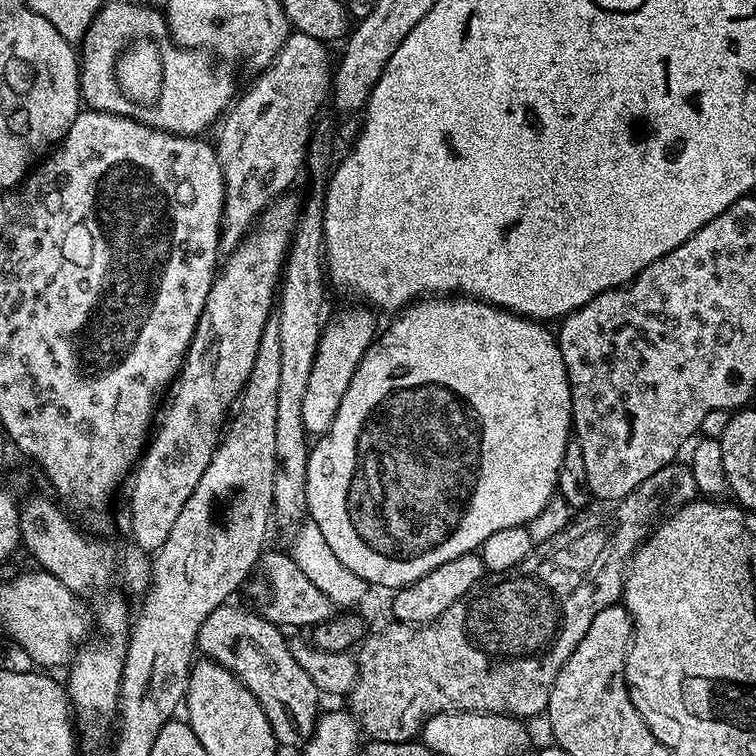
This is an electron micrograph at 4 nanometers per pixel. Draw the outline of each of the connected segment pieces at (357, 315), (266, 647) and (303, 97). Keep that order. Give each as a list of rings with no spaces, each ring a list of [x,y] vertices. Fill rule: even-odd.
[[[368,306],[356,307],[360,308],[342,309],[320,330],[318,350],[310,370],[310,382],[306,382],[306,394],[302,398],[302,422],[309,437],[319,438],[330,430],[334,414],[338,414],[338,406],[342,406],[342,394],[346,394],[350,378],[354,378],[354,370],[358,370],[358,362],[362,362],[366,350],[378,335],[377,313]]]
[[[229,602],[218,606],[218,610],[214,610],[214,614],[206,618],[206,622],[202,622],[196,647],[207,659],[233,672],[242,682],[242,686],[246,686],[246,690],[250,690],[250,694],[258,698],[258,706],[262,706],[262,714],[266,714],[274,730],[277,745],[284,747],[285,744],[288,748],[299,749],[307,744],[314,734],[316,721],[322,712],[322,708],[319,708],[322,693],[314,686],[314,678],[310,678],[310,674],[306,674],[306,670],[298,666],[298,658],[294,658],[286,640],[284,644],[283,635],[285,636],[285,633],[280,625],[270,623],[259,611],[247,612],[246,609],[239,608],[236,602]]]
[[[295,30],[289,31],[286,42],[272,65],[263,69],[257,75],[260,77],[245,92],[243,89],[235,103],[224,113],[219,125],[220,133],[217,134],[216,140],[214,139],[224,179],[224,216],[220,220],[221,253],[227,254],[236,249],[240,241],[252,231],[264,209],[277,196],[291,189],[288,187],[305,167],[312,126],[321,115],[320,107],[323,106],[324,100],[326,104],[329,99],[334,83],[334,64],[333,61],[328,61],[328,52],[324,48],[327,47],[323,40],[310,38],[310,34]]]

